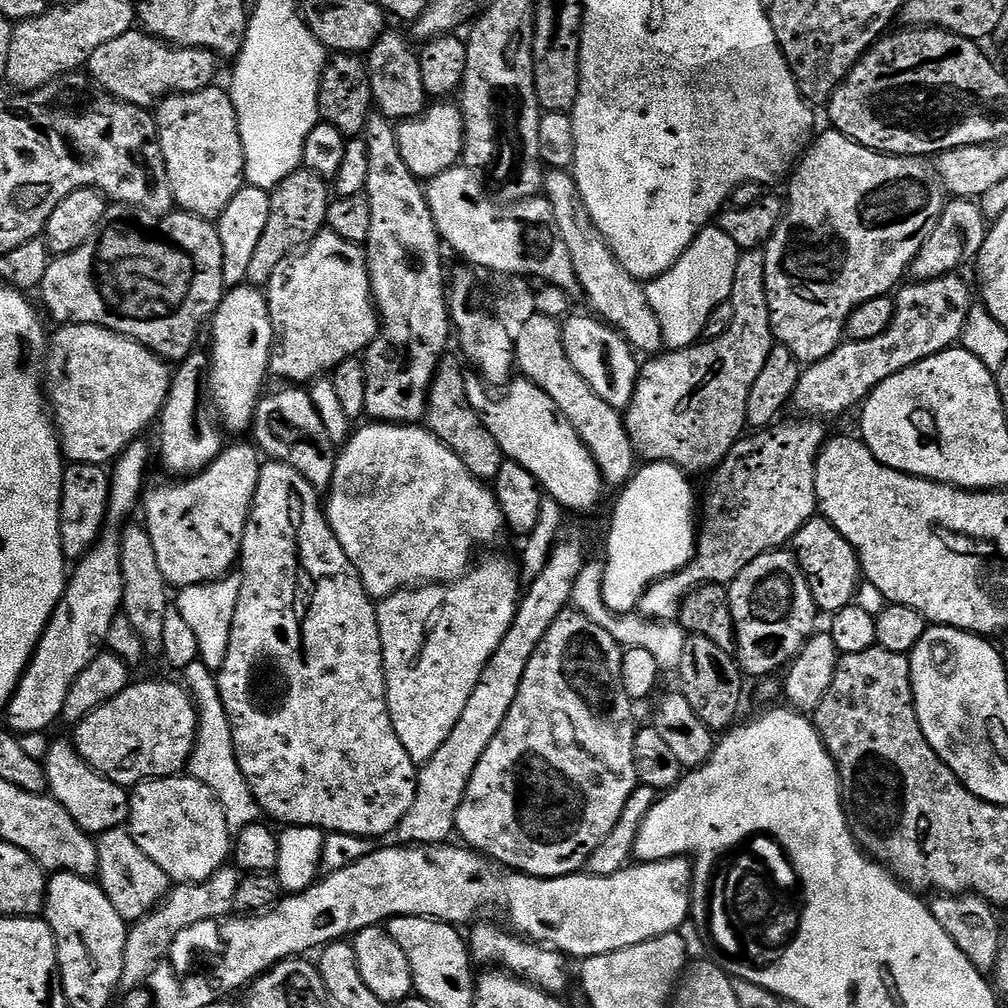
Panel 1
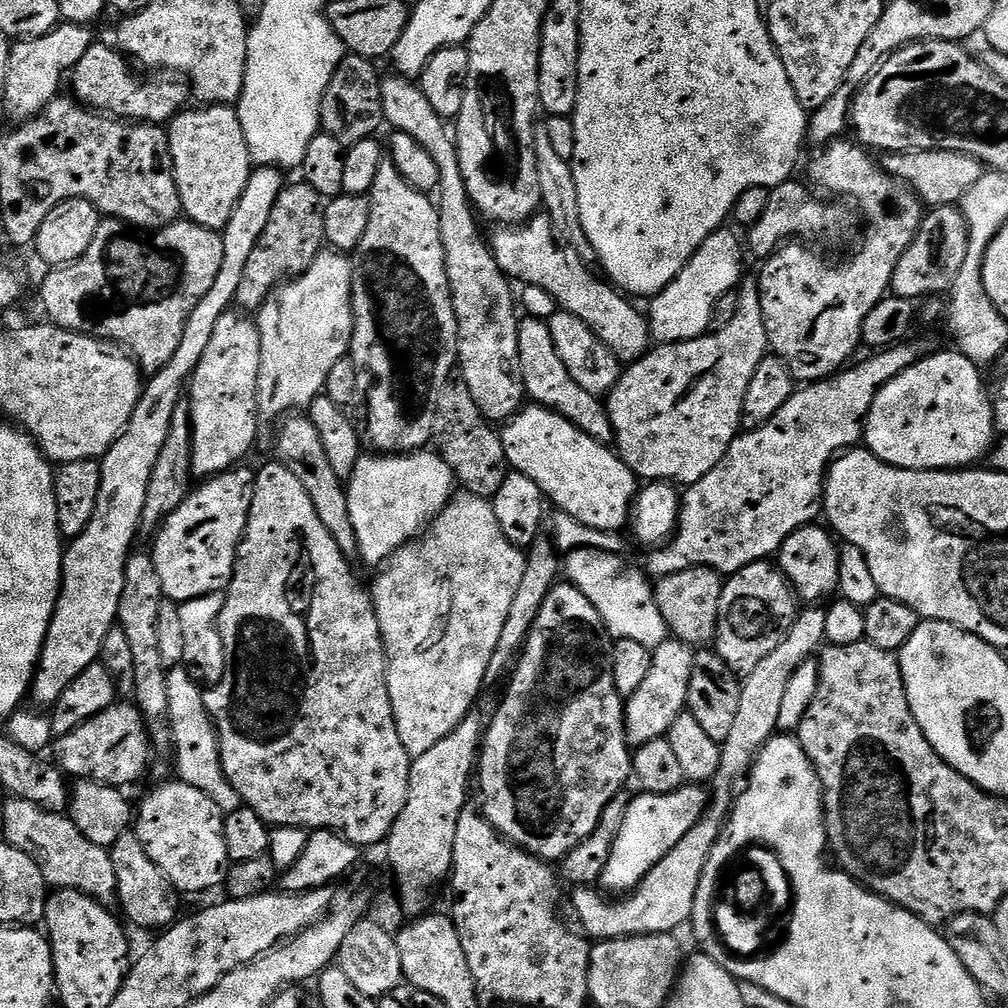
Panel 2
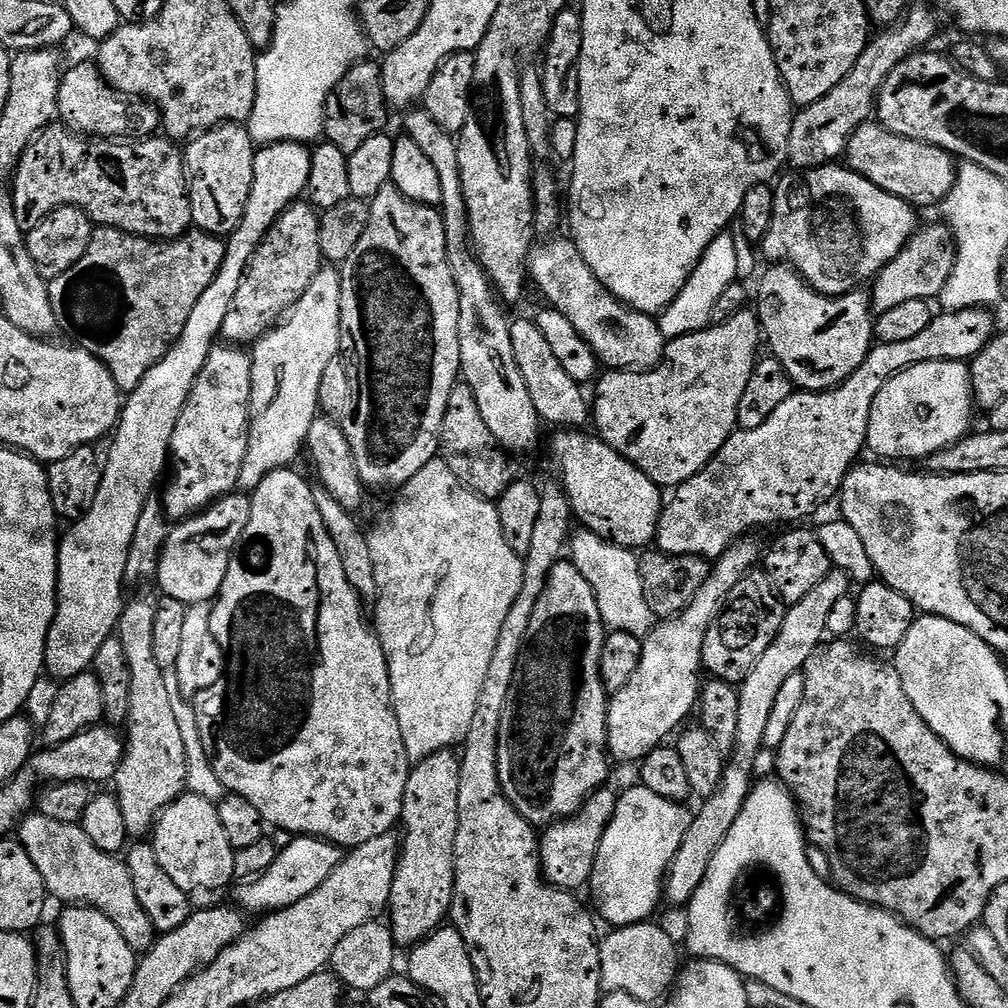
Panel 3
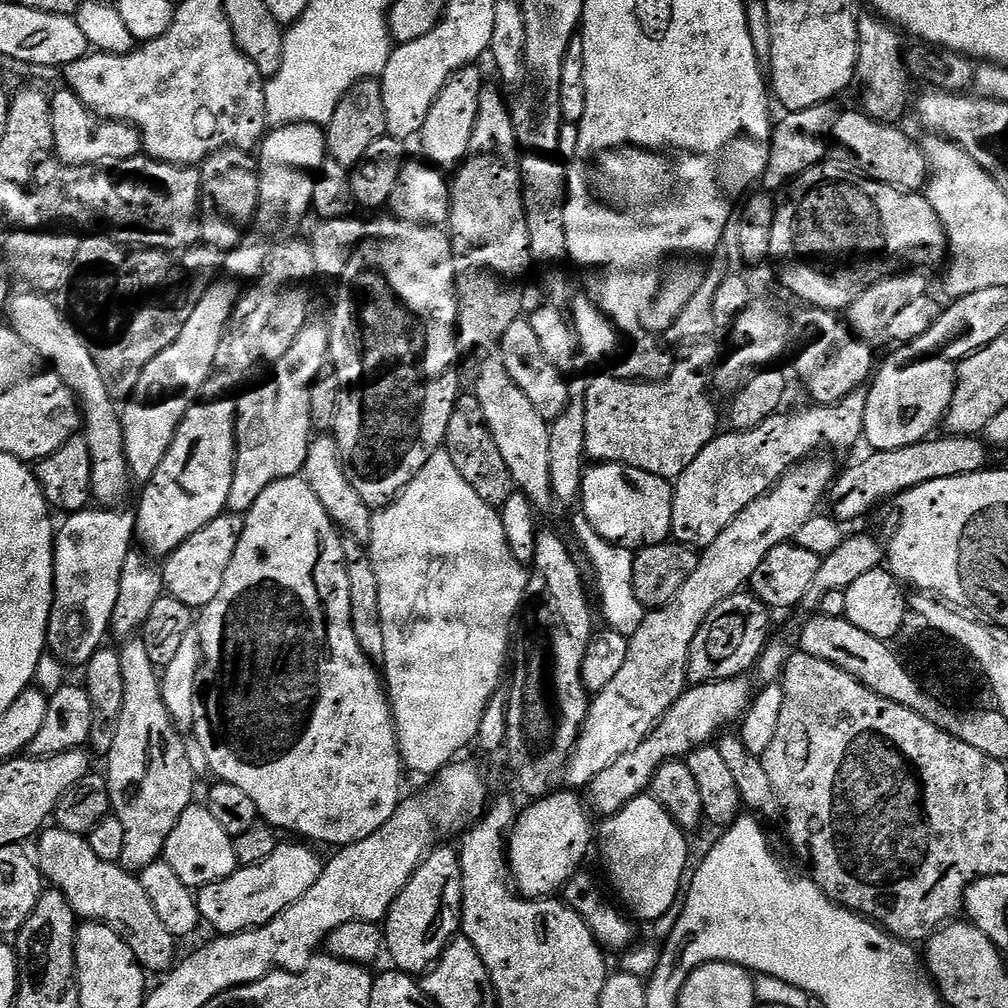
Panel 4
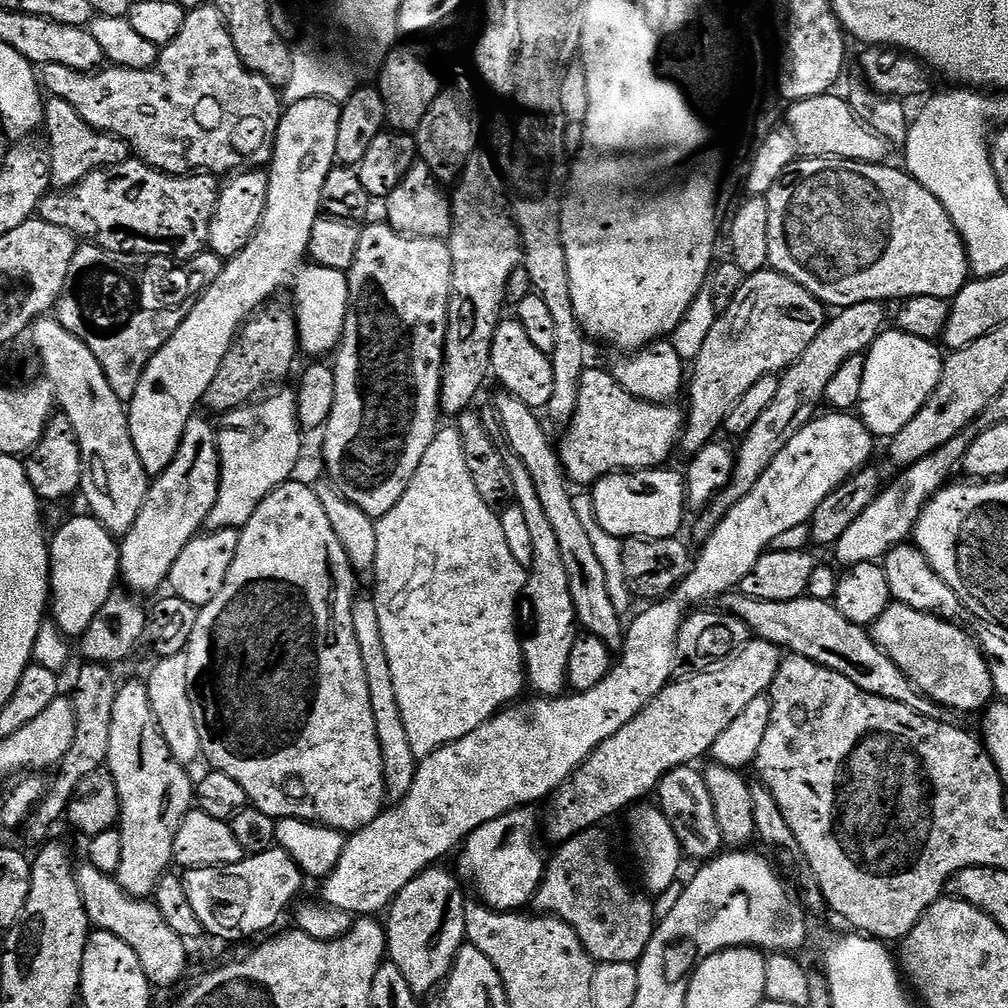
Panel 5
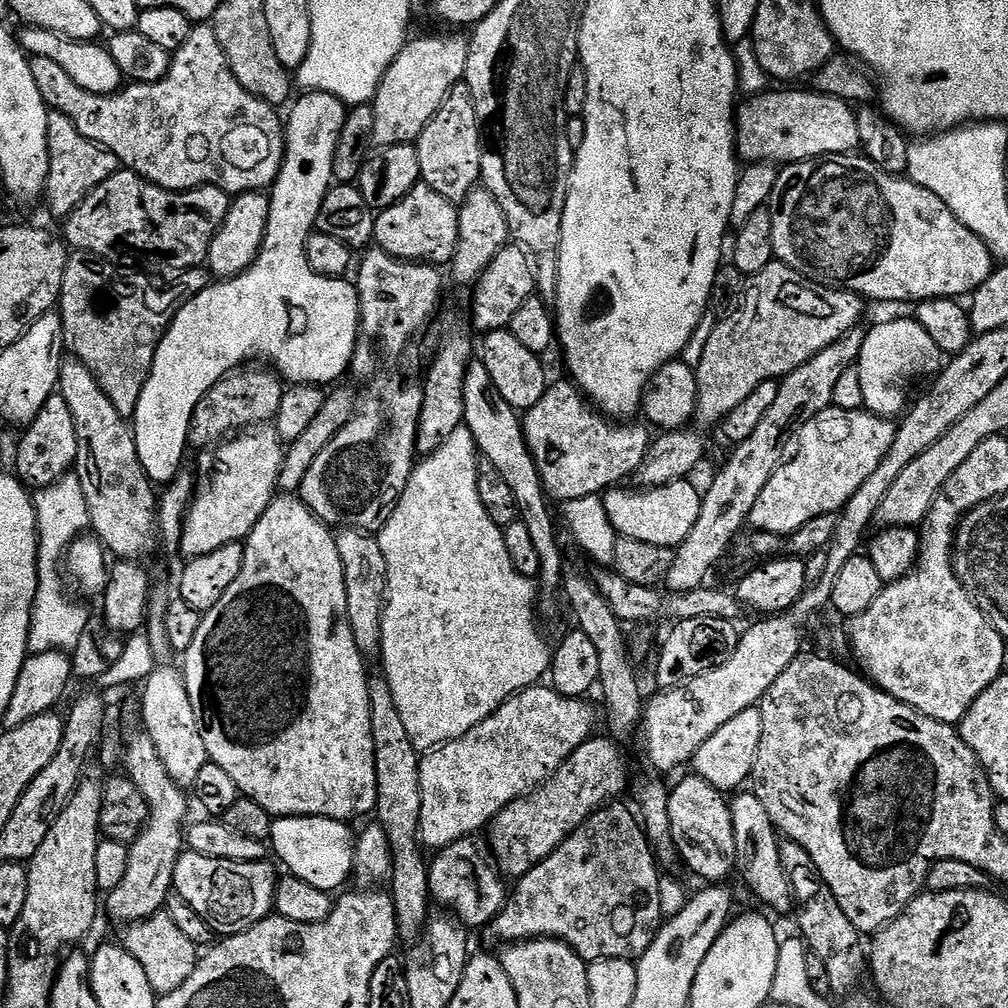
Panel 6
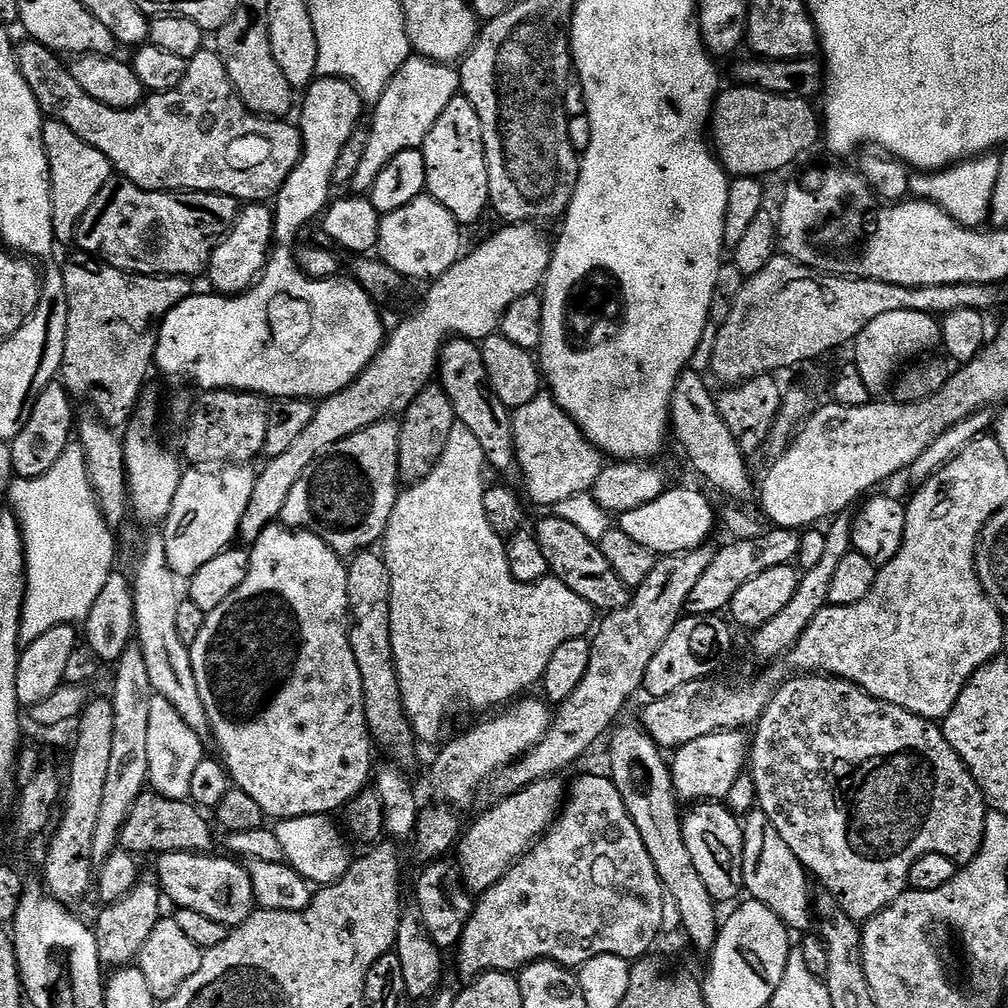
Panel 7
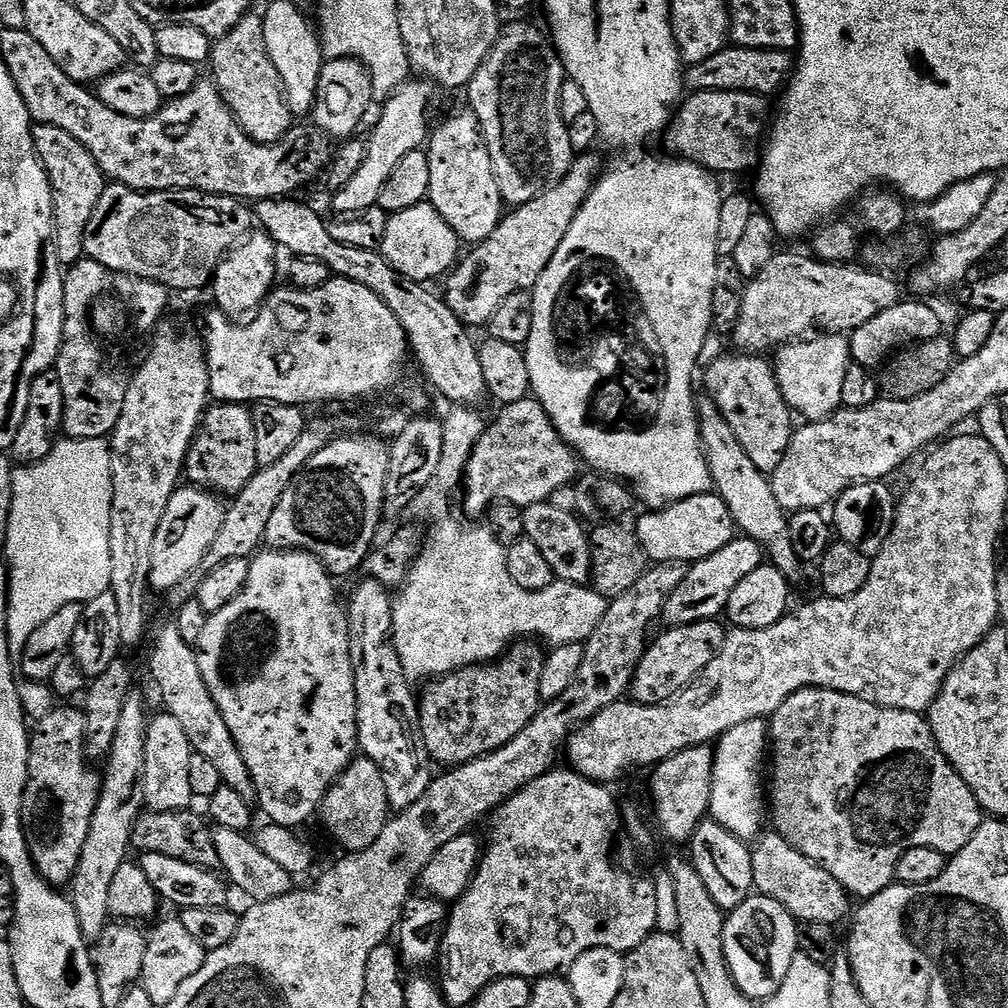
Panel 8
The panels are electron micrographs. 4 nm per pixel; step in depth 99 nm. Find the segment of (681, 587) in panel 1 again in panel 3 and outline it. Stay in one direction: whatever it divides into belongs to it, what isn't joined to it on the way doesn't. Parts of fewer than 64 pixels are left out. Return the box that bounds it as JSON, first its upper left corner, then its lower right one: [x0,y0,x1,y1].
[655,308,998,562]

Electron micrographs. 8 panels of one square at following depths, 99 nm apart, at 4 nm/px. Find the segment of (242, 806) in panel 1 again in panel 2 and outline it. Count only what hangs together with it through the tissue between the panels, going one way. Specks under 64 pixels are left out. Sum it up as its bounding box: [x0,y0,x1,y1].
[166,667,242,814]

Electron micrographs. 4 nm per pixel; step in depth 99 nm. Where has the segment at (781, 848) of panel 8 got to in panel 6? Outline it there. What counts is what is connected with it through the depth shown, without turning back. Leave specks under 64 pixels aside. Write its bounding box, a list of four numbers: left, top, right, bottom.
[731,790,794,913]

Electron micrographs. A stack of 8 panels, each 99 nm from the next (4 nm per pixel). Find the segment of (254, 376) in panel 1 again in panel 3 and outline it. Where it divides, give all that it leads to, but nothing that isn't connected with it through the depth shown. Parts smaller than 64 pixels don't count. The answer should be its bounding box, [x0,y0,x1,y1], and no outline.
[162,343,252,522]

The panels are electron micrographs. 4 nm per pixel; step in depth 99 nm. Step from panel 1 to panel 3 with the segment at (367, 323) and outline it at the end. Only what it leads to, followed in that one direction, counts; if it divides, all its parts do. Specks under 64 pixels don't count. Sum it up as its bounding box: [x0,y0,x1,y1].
[239,267,342,490]

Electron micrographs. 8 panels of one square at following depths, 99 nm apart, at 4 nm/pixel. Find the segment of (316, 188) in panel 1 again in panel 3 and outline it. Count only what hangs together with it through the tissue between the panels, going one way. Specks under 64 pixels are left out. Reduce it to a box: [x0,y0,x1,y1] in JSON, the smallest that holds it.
[220,202,325,346]

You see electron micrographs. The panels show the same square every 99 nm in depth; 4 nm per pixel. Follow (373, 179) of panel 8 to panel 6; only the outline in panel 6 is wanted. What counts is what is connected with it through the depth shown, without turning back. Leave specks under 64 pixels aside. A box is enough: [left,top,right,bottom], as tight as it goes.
[371,36,468,148]

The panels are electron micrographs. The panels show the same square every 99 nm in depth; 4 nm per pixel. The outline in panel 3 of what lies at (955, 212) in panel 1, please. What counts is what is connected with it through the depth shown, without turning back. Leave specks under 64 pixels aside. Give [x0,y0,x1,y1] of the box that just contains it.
[870,222,956,314]

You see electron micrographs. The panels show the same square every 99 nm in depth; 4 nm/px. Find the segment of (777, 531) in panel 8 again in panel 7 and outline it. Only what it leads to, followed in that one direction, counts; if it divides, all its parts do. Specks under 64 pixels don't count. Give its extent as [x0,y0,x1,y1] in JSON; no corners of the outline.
[670,370,753,500]

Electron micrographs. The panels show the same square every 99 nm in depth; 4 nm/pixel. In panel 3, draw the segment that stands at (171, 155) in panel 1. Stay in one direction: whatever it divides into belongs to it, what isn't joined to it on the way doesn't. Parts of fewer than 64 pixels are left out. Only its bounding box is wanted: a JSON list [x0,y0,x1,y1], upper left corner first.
[182,122,258,238]

